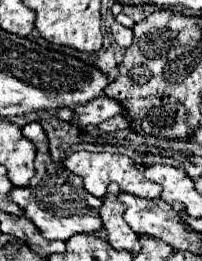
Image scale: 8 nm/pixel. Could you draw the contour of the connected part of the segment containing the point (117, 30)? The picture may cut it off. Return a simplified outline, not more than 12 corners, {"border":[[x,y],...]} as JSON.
{"border":[[111,25],[111,33],[121,47],[129,47],[133,39],[133,29]]}

